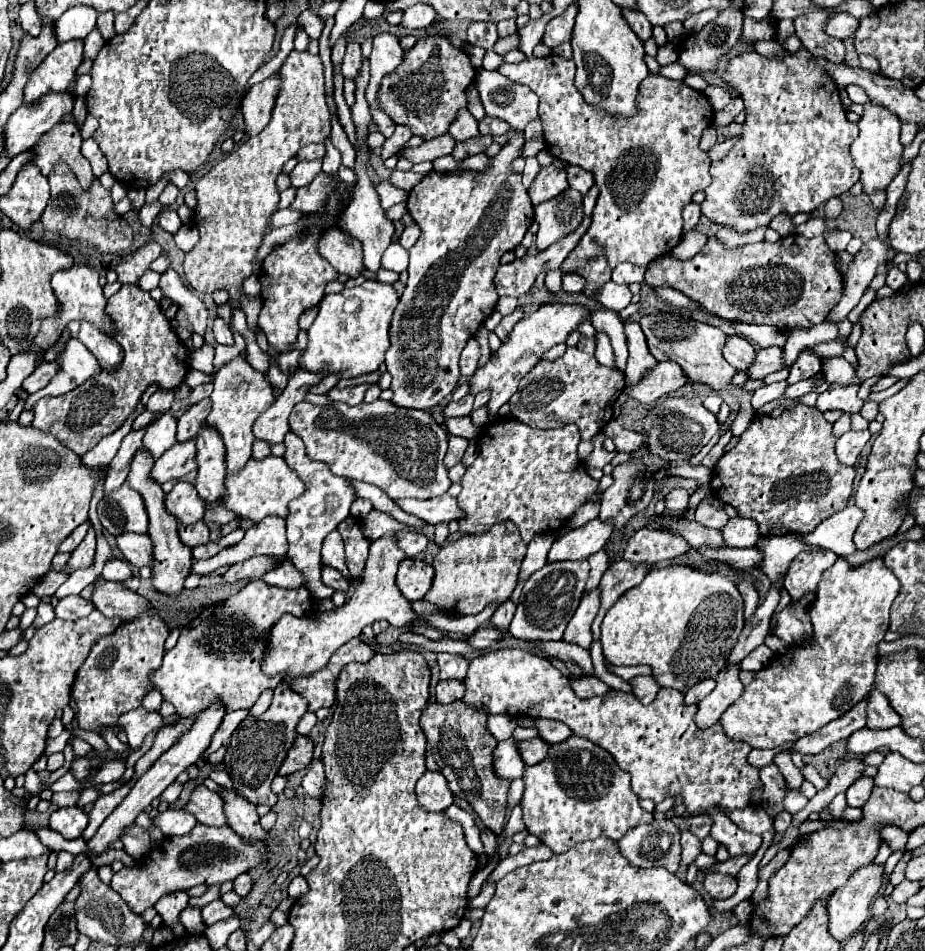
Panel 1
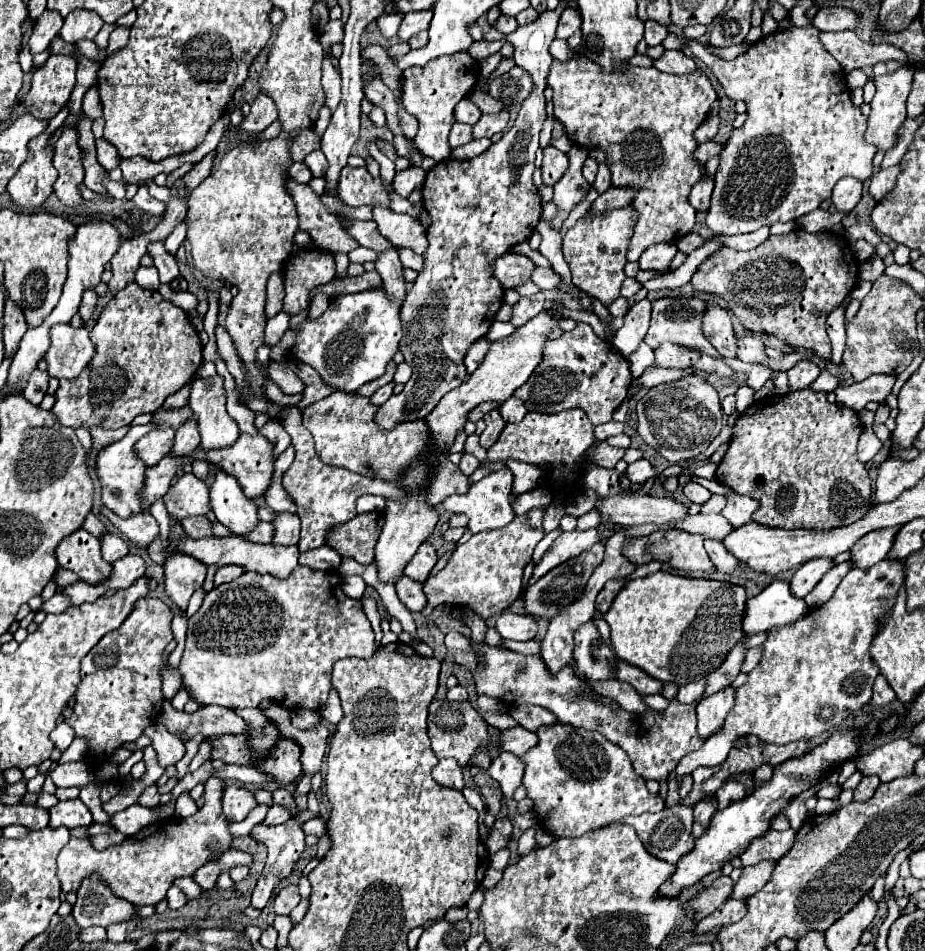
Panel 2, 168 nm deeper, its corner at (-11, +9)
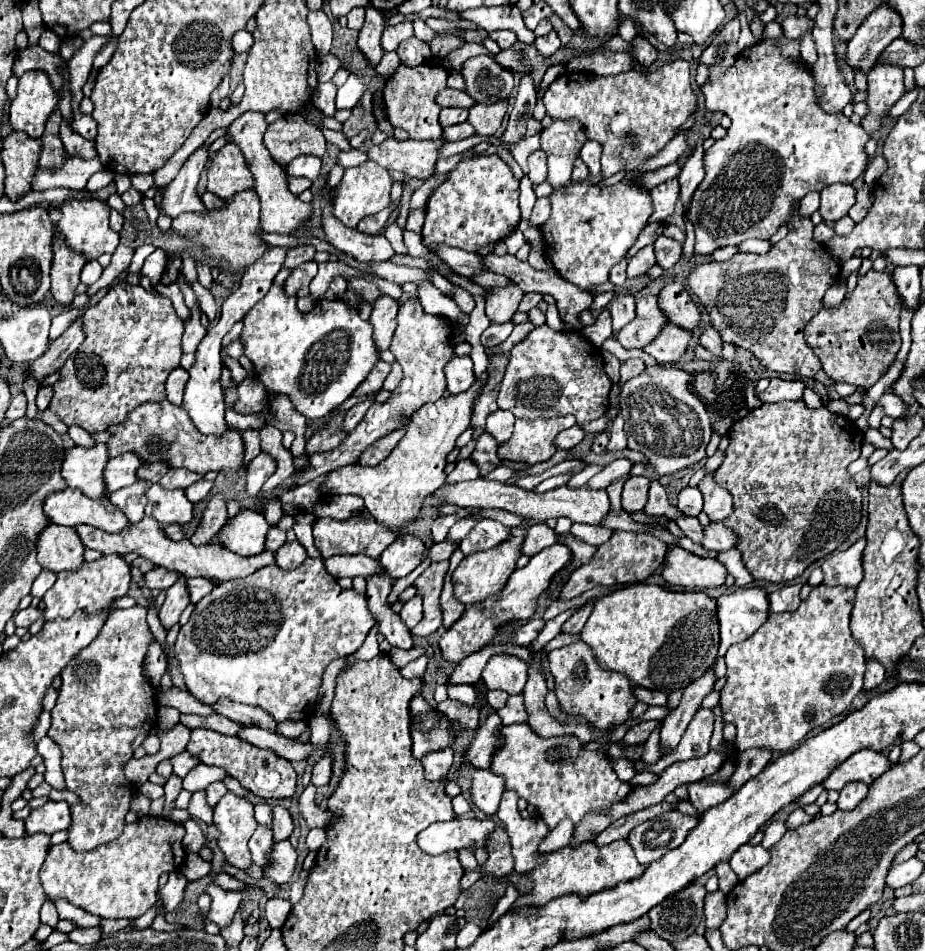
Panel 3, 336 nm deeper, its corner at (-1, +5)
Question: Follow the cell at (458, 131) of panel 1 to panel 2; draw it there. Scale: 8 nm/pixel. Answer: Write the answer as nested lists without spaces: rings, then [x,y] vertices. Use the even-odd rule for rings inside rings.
[[[464,98],[464,100],[460,100],[460,104],[456,106],[454,116],[456,116],[456,122],[474,126],[474,124],[480,120],[482,112],[476,108],[476,104],[472,104],[472,100],[466,100],[466,98]]]

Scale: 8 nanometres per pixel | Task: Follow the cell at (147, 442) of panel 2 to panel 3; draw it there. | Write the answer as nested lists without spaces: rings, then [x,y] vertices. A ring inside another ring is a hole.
[[[128,452],[122,454],[118,458],[108,460],[106,468],[104,468],[104,482],[106,482],[106,492],[112,494],[120,488],[126,488],[130,484],[134,484],[136,480],[136,470],[140,468],[140,460],[136,454]]]

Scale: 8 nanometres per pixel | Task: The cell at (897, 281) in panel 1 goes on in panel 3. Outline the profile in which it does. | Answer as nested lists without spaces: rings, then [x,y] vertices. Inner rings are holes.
[[[853,256],[850,260],[844,262],[841,266],[841,275],[844,279],[847,279],[852,272],[858,270],[862,264],[863,258]]]

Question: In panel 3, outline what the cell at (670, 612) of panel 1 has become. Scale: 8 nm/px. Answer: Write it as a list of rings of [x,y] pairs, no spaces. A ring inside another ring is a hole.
[[[634,584],[598,598],[580,638],[592,648],[600,668],[626,674],[634,682],[632,686],[670,694],[700,678],[716,658],[720,642],[716,602],[702,592],[672,592],[656,584]]]

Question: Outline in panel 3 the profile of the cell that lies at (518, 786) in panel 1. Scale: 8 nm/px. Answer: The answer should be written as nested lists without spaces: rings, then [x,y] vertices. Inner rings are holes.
[[[506,788],[504,794],[502,794],[498,818],[504,822],[504,828],[506,828],[508,836],[510,836],[510,840],[512,840],[512,850],[514,850],[514,860],[516,860],[514,870],[518,870],[518,872],[530,872],[530,870],[534,870],[536,866],[540,866],[544,862],[544,854],[538,852],[538,844],[548,834],[549,828],[540,817],[522,818],[518,814],[516,802],[518,802],[518,794],[514,790]]]

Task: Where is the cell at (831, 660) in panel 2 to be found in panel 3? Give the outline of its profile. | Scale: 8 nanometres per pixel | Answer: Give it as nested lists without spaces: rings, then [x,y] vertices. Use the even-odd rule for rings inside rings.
[[[816,586],[810,596],[800,602],[796,612],[772,614],[748,640],[728,648],[724,660],[728,666],[726,686],[722,688],[724,722],[734,722],[738,728],[736,746],[746,750],[752,746],[788,752],[796,748],[804,736],[818,726],[828,724],[834,716],[846,712],[852,698],[862,690],[866,660],[858,642],[854,642],[848,622],[854,606],[854,588]]]

